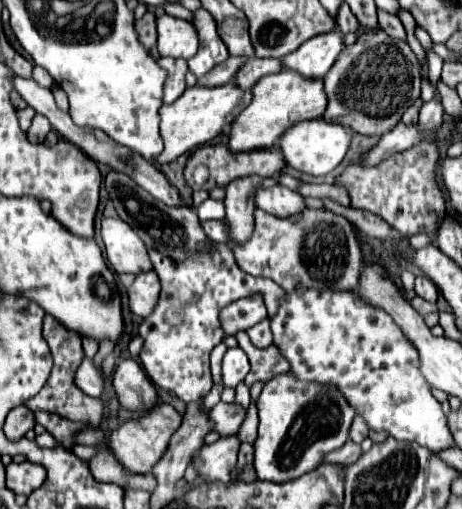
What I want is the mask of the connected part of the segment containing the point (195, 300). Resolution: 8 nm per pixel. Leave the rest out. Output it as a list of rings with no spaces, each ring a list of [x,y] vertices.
[[[200,243],[198,251],[182,261],[174,261],[154,249],[148,249],[148,255],[160,277],[162,291],[152,315],[138,327],[138,335],[144,339],[140,363],[154,385],[174,391],[184,403],[200,401],[214,385],[208,357],[224,337],[218,321],[220,309],[244,295],[258,293],[264,297],[270,315],[274,315],[278,311],[278,297],[284,295],[284,289],[270,279],[252,277],[240,271],[232,251],[224,243]]]

